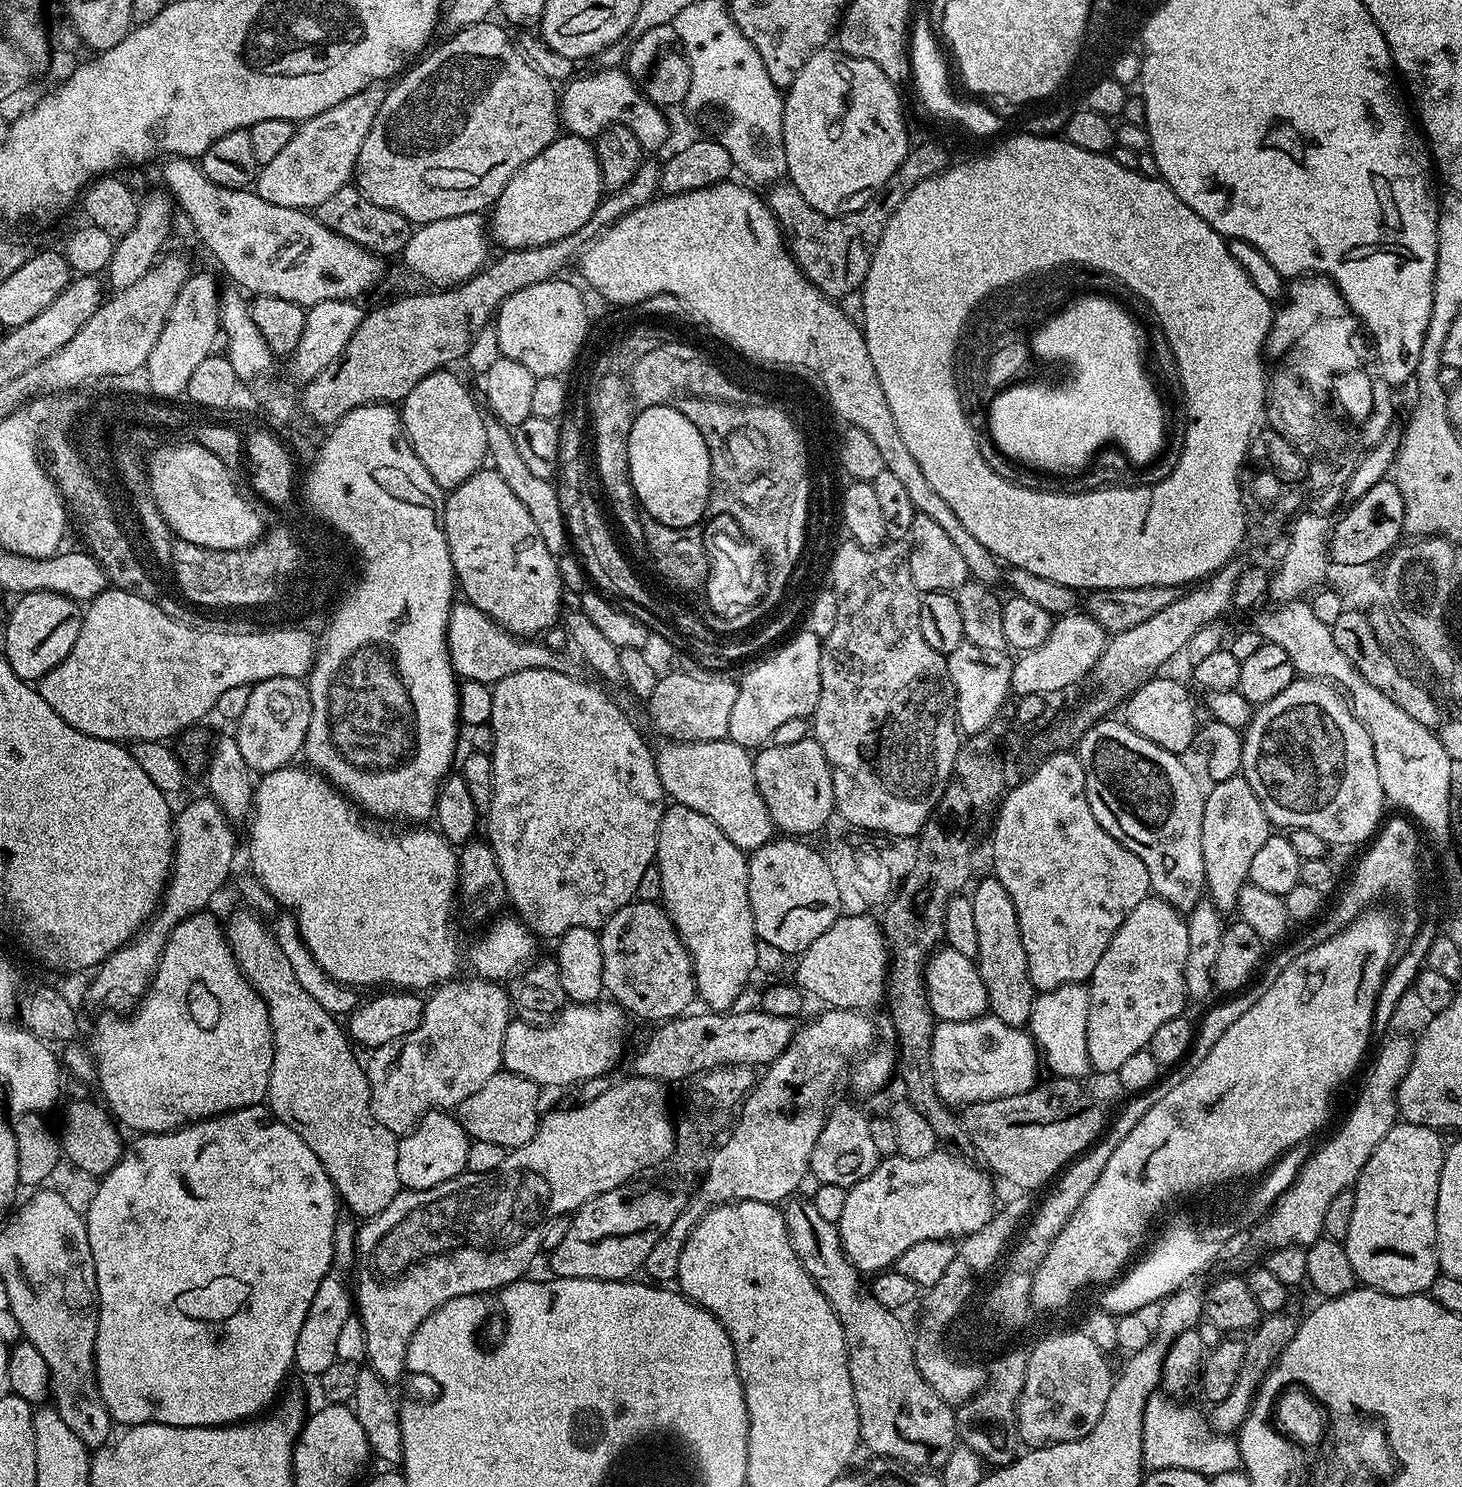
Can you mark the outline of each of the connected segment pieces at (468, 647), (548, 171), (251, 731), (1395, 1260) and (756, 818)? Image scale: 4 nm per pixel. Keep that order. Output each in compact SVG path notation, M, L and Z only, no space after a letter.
M456 602L448 619L448 657L452 669L461 681L473 680L487 686L494 686L518 670L554 670L558 674L573 675L577 670L577 661L551 648L548 644L539 644L536 638L521 638L507 632L501 624L495 624L478 606L467 602Z
M561 134L506 182L502 194L490 209L490 234L504 250L546 246L546 242L558 242L558 238L582 230L601 199L595 147L580 136Z
M270 678L250 687L250 699L242 718L235 721L234 735L246 766L256 774L287 768L304 751L306 730L310 726L312 703L303 679Z
M1397 1122L1392 1129L1378 1142L1374 1154L1366 1162L1366 1166L1360 1171L1360 1176L1356 1179L1354 1191L1354 1218L1350 1218L1350 1230L1348 1236L1342 1242L1346 1254L1350 1258L1350 1266L1354 1266L1354 1274L1361 1285L1374 1288L1378 1292L1385 1292L1391 1296L1419 1296L1427 1293L1431 1289L1432 1283L1438 1275L1438 1261L1436 1258L1436 1203L1438 1202L1438 1182L1442 1174L1444 1165L1444 1154L1446 1151L1445 1141L1440 1141L1441 1133L1434 1128L1409 1124L1407 1122Z
M730 739L723 740L686 740L683 742L664 742L659 749L655 749L656 769L658 778L662 782L665 793L675 803L686 806L690 810L698 810L698 814L706 814L734 846L744 849L745 853L752 853L755 848L762 847L774 836L774 825L770 818L770 810L766 810L766 802L762 802L762 794L754 778L754 756L751 751L738 746Z

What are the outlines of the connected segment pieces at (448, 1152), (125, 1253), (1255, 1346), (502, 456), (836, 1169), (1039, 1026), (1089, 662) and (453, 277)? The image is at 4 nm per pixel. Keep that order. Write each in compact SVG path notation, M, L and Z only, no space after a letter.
M451 1111L428 1112L411 1132L398 1140L398 1178L405 1189L433 1188L466 1169L466 1150L470 1143L468 1131Z
M263 1103L251 1104L249 1108L235 1108L232 1112L224 1112L221 1116L214 1116L210 1120L197 1120L189 1123L175 1132L150 1132L135 1137L136 1141L125 1147L123 1157L109 1170L99 1181L96 1193L86 1208L86 1223L88 1225L88 1237L90 1238L90 1254L94 1254L94 1266L96 1267L96 1299L98 1301L98 1322L96 1323L96 1346L94 1349L94 1371L96 1374L96 1389L102 1394L102 1402L106 1402L106 1410L111 1414L113 1421L120 1426L133 1424L165 1424L175 1428L217 1428L219 1424L239 1424L267 1413L277 1403L281 1395L280 1387L284 1379L294 1368L294 1350L298 1346L298 1334L302 1330L302 1322L306 1322L306 1310L310 1310L310 1302L314 1302L314 1293L318 1286L330 1275L333 1267L332 1254L334 1252L334 1230L338 1219L338 1197L336 1187L326 1174L322 1162L318 1162L318 1154L290 1130L278 1117L272 1115Z
M1291 1311L1273 1312L1265 1315L1258 1325L1253 1328L1246 1340L1246 1358L1242 1361L1242 1371L1238 1373L1238 1382L1234 1390L1230 1390L1230 1398L1222 1398L1211 1409L1210 1423L1212 1431L1219 1434L1236 1434L1240 1427L1245 1427L1248 1412L1252 1409L1252 1401L1260 1389L1260 1383L1274 1365L1276 1359L1286 1350L1286 1346L1296 1333L1297 1317L1291 1316Z
M491 414L485 415L484 425L486 426L491 467L500 475L502 482L506 482L506 486L510 486L512 493L518 497L518 502L522 502L522 506L526 506L530 518L534 518L534 526L538 526L538 534L542 534L542 542L546 542L546 550L550 550L554 554L563 553L569 547L570 539L568 527L564 523L562 506L558 502L556 484L552 480L538 478L538 474L533 474L526 467L522 454L518 454L518 446L516 445L513 429L500 423Z
M840 1104L829 1111L822 1134L818 1134L818 1142L814 1142L810 1170L819 1178L821 1185L833 1184L839 1190L847 1190L870 1175L880 1159L870 1138L869 1117L863 1116L852 1104Z
M1063 984L1036 997L1026 1028L1053 1077L1084 1078L1092 1063L1086 1048L1086 1014L1088 990L1084 984Z
M1073 610L1055 617L1046 642L1015 657L1012 666L1012 692L1017 697L1028 694L1047 697L1048 692L1064 692L1067 688L1074 687L1087 672L1089 675L1095 669L1109 639L1109 633L1082 610Z
M479 212L422 224L413 231L412 237L406 242L402 253L404 268L420 280L429 280L433 289L447 290L471 280L489 263L488 242L490 244L486 220Z

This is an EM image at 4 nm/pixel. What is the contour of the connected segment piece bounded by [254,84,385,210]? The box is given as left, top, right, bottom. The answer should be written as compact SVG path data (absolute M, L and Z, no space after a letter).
M372 84L366 90L346 98L346 102L338 102L338 106L330 106L330 110L322 110L322 114L303 121L297 127L294 138L290 138L290 143L269 164L259 169L254 181L254 191L266 202L287 208L315 210L322 202L326 202L330 194L342 190L342 186L353 179L362 142L366 142L366 134L370 134L370 126L374 126L374 118L378 118L384 94L385 89L380 84Z

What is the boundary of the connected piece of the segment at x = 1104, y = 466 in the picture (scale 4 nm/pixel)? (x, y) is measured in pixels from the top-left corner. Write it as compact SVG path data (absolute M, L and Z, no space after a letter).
M1178 412L1178 415L1176 415L1175 418L1173 415L1171 419L1170 431L1166 440L1167 446L1159 460L1139 470L1137 467L1133 466L1132 462L1130 462L1119 449L1105 448L1096 454L1091 464L1080 475L1067 479L1070 481L1064 484L1061 484L1061 482L1058 481L1061 479L1058 479L1055 475L1039 472L1033 467L1019 463L1003 455L990 440L981 441L980 449L982 450L983 458L986 460L986 464L990 466L999 477L1012 482L1014 485L1022 486L1023 489L1038 490L1039 492L1062 491L1068 494L1078 494L1105 487L1148 487L1157 484L1162 481L1163 478L1169 477L1170 474L1173 473L1174 466L1177 465L1178 458L1181 457L1182 447L1185 446L1186 430L1187 419L1183 413Z

